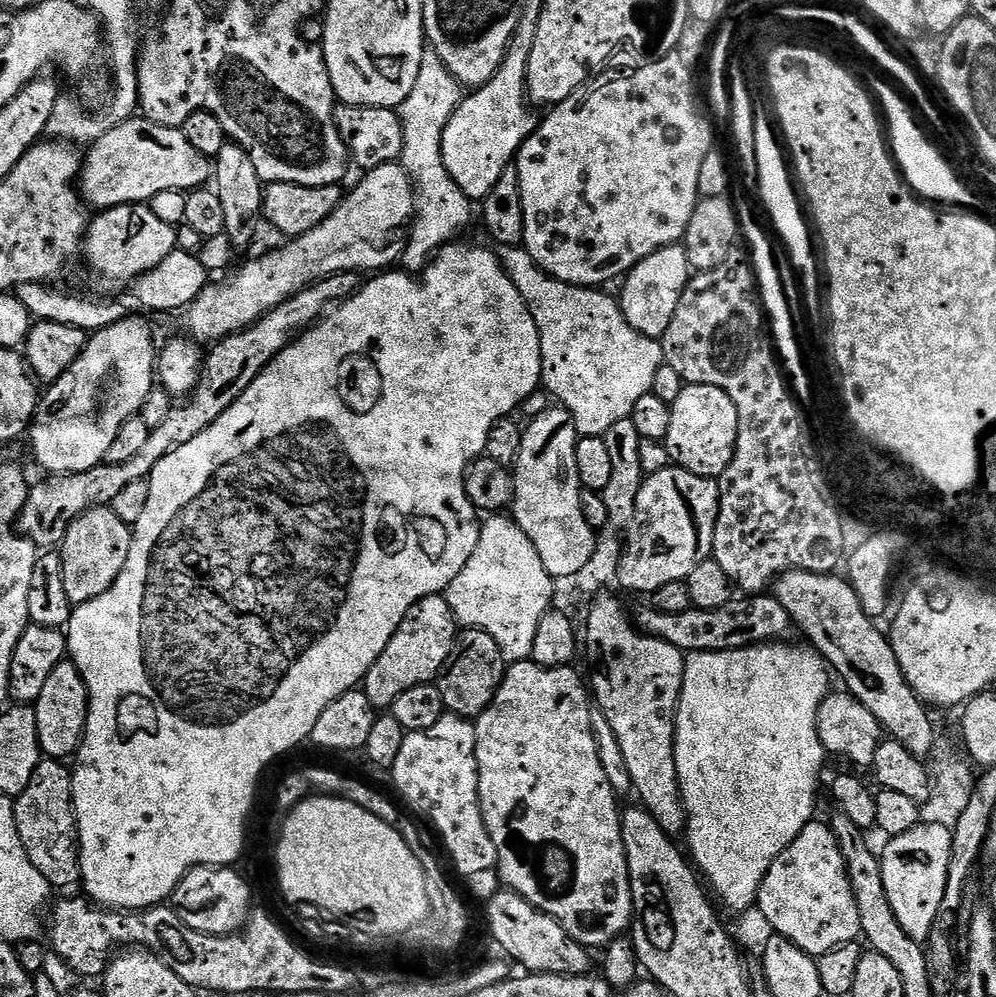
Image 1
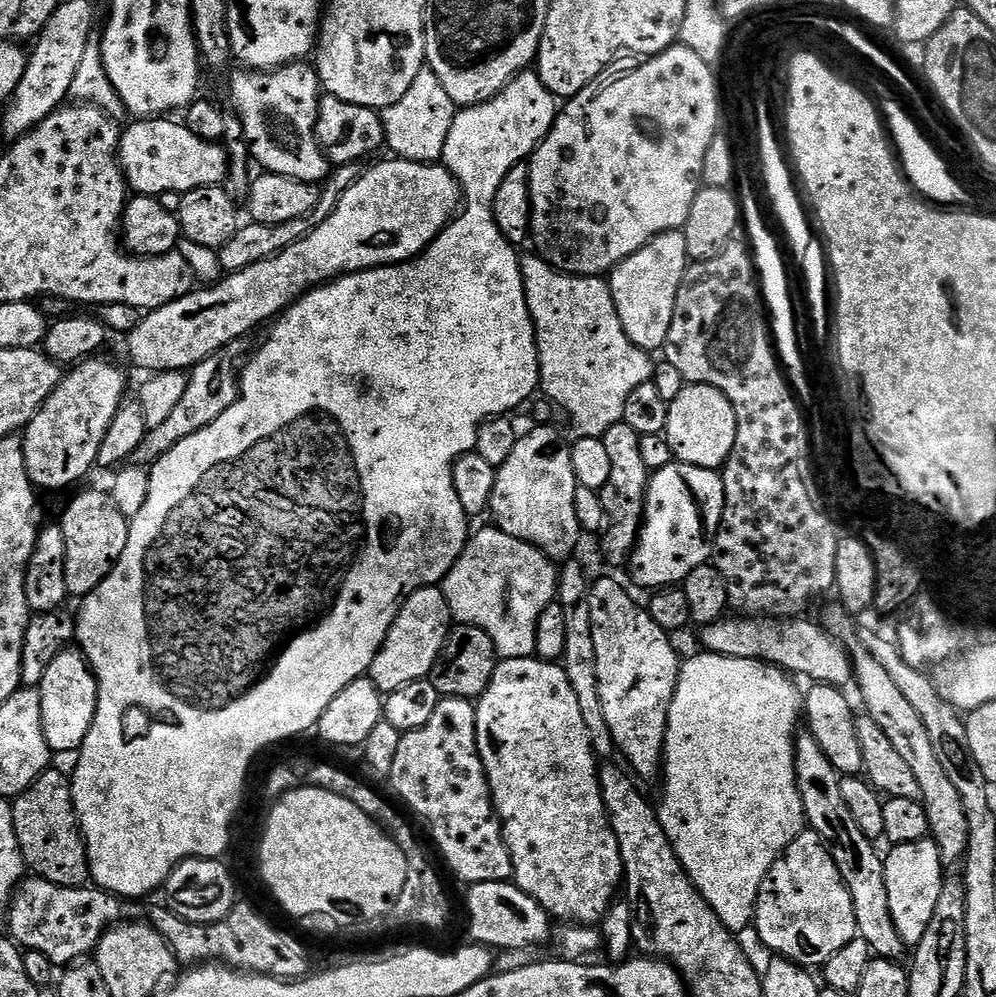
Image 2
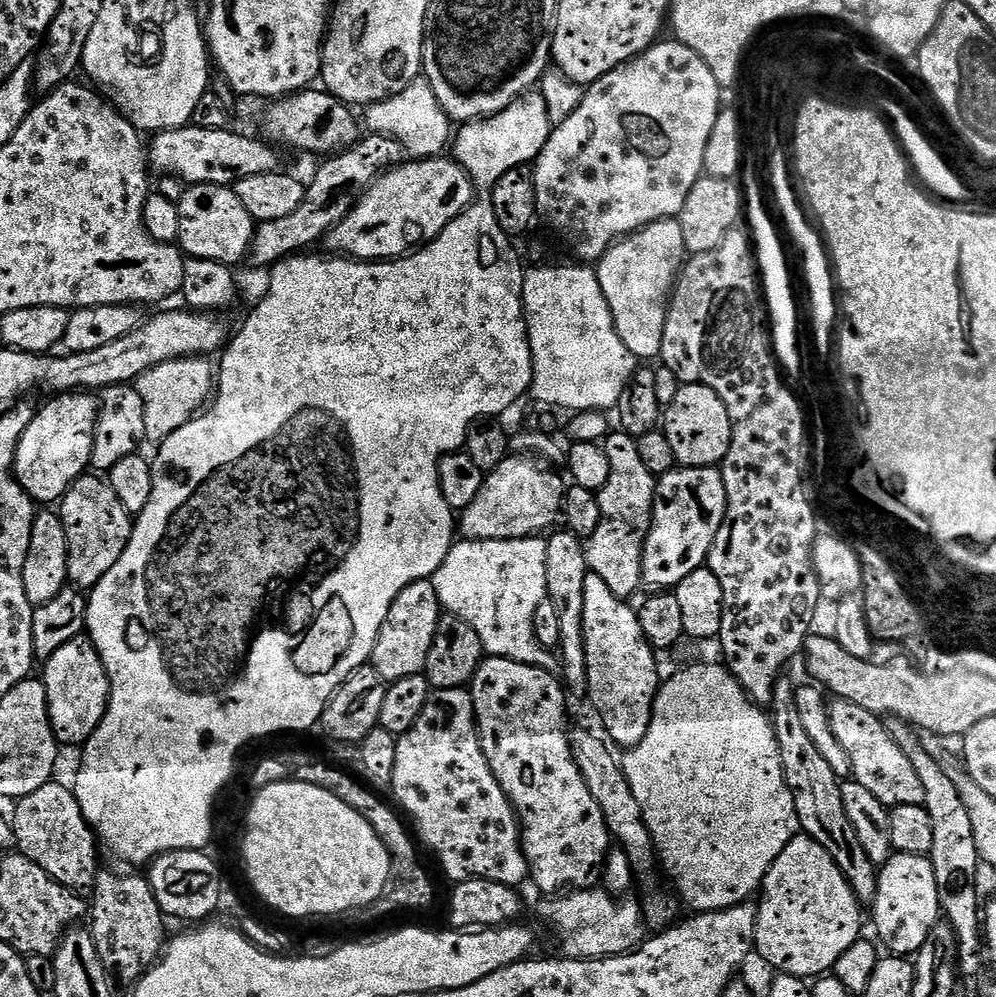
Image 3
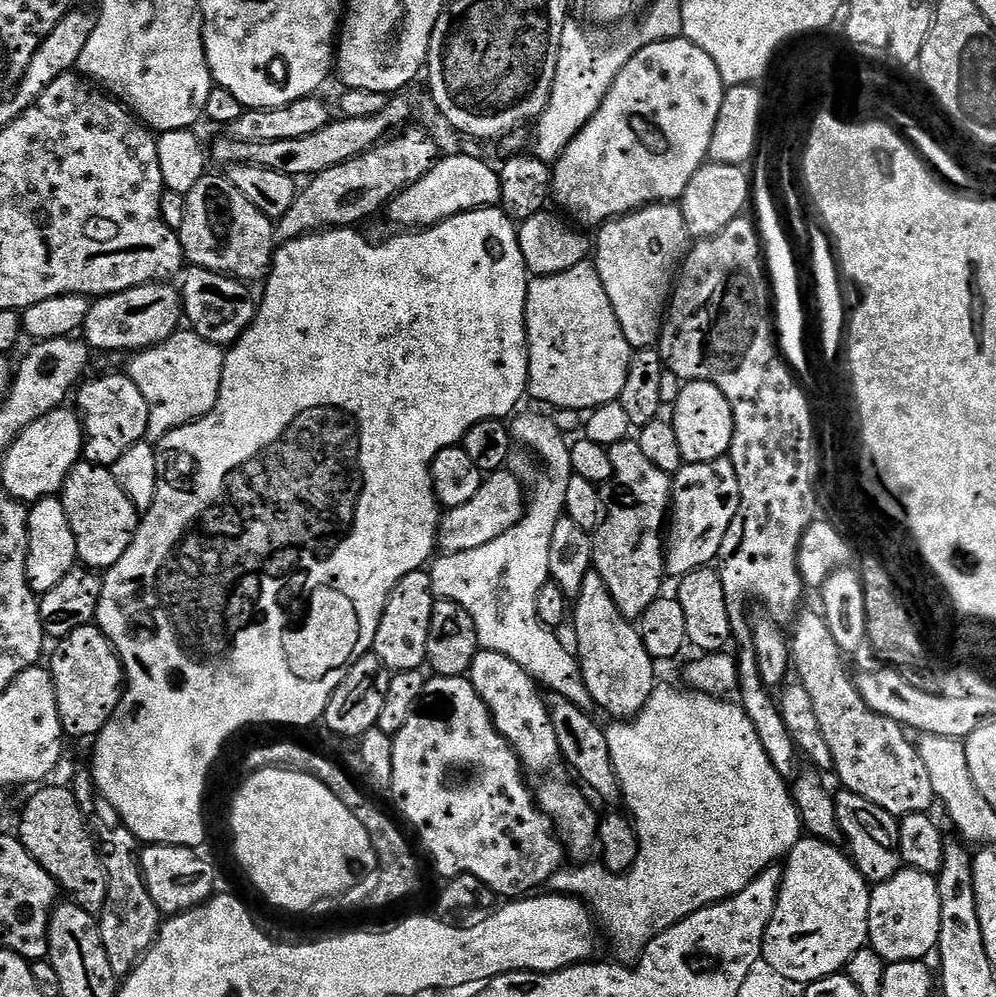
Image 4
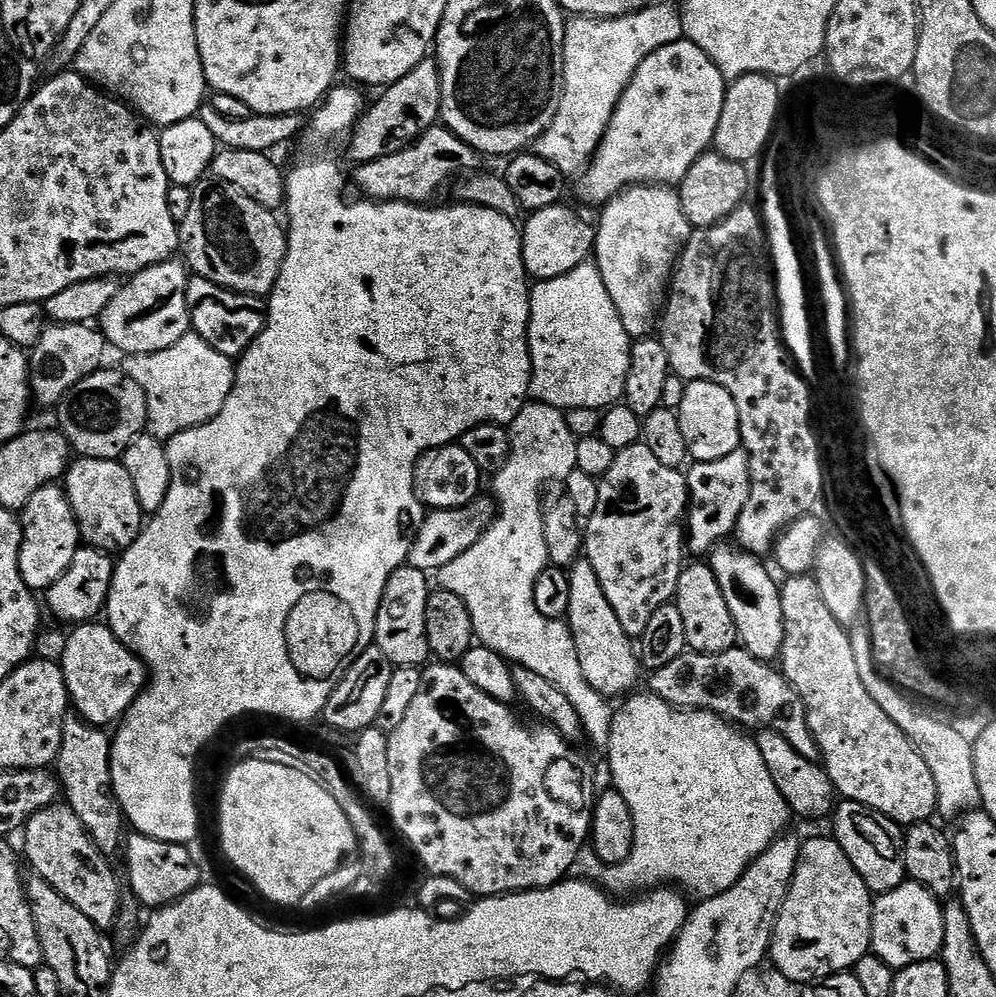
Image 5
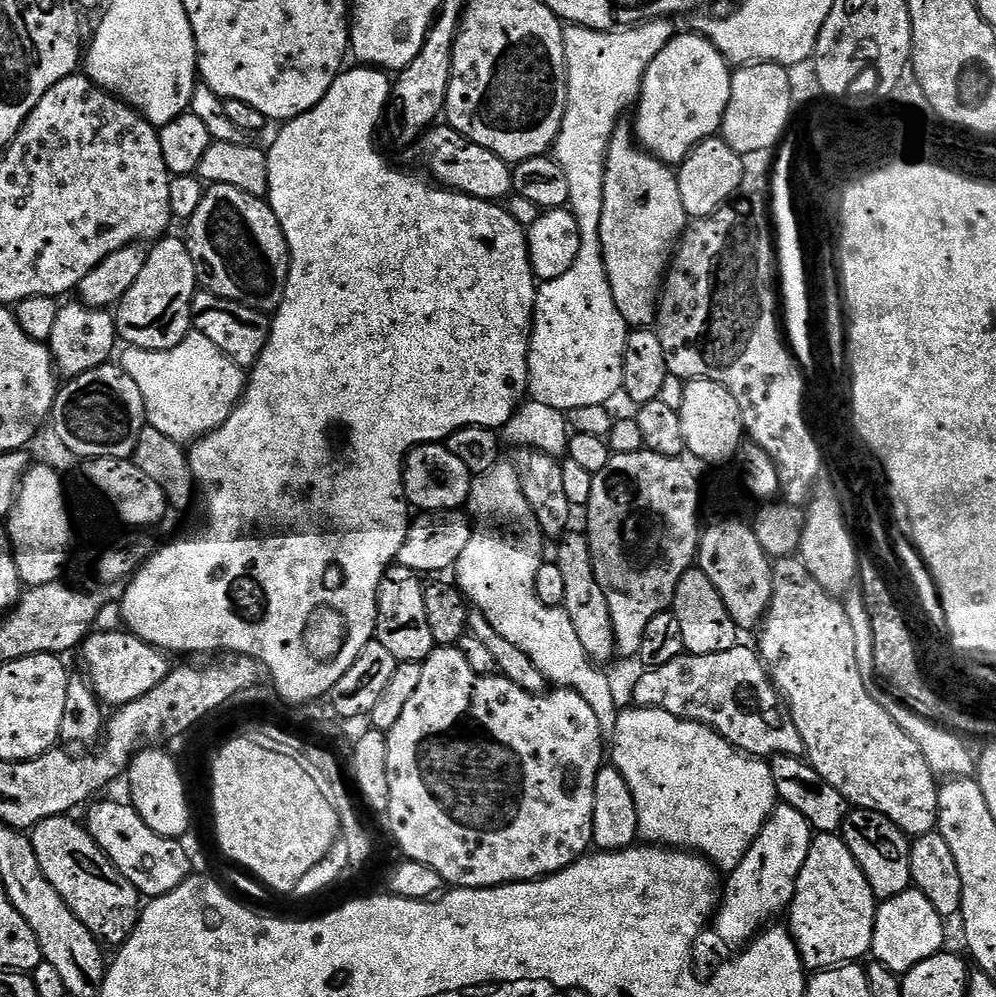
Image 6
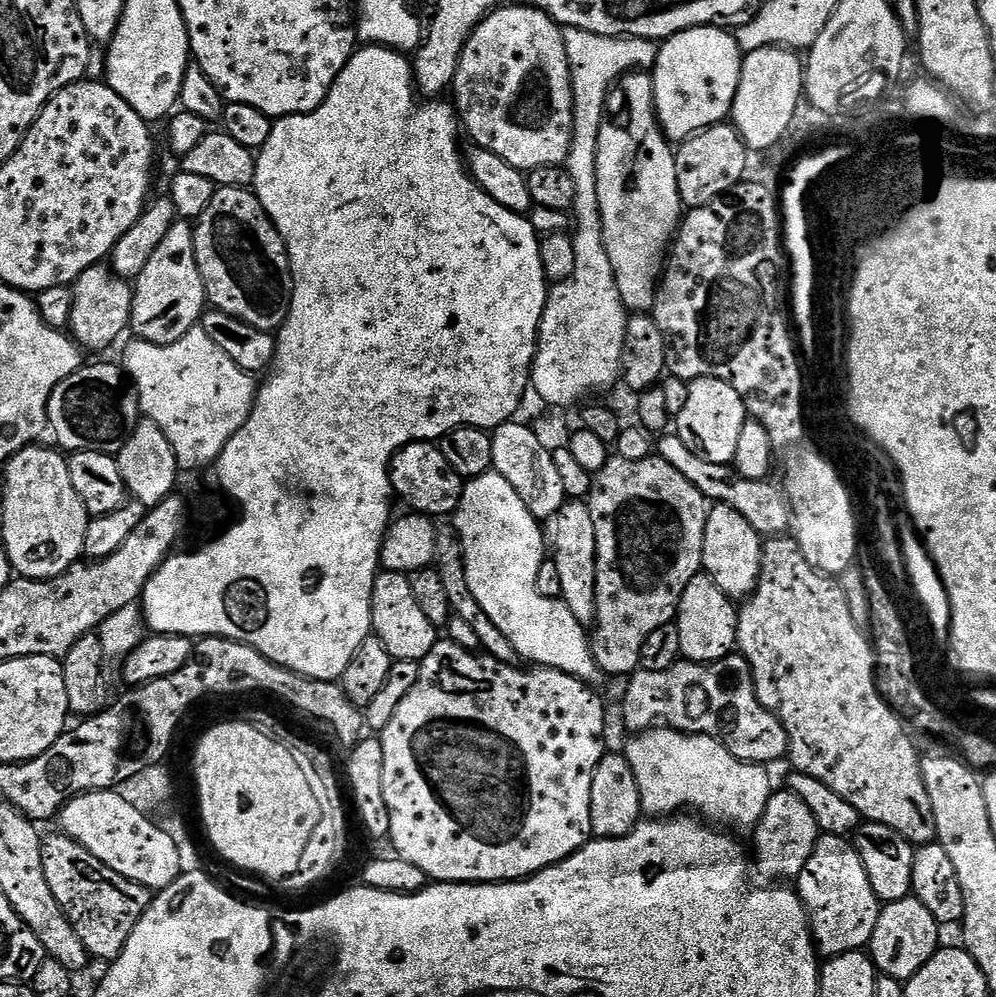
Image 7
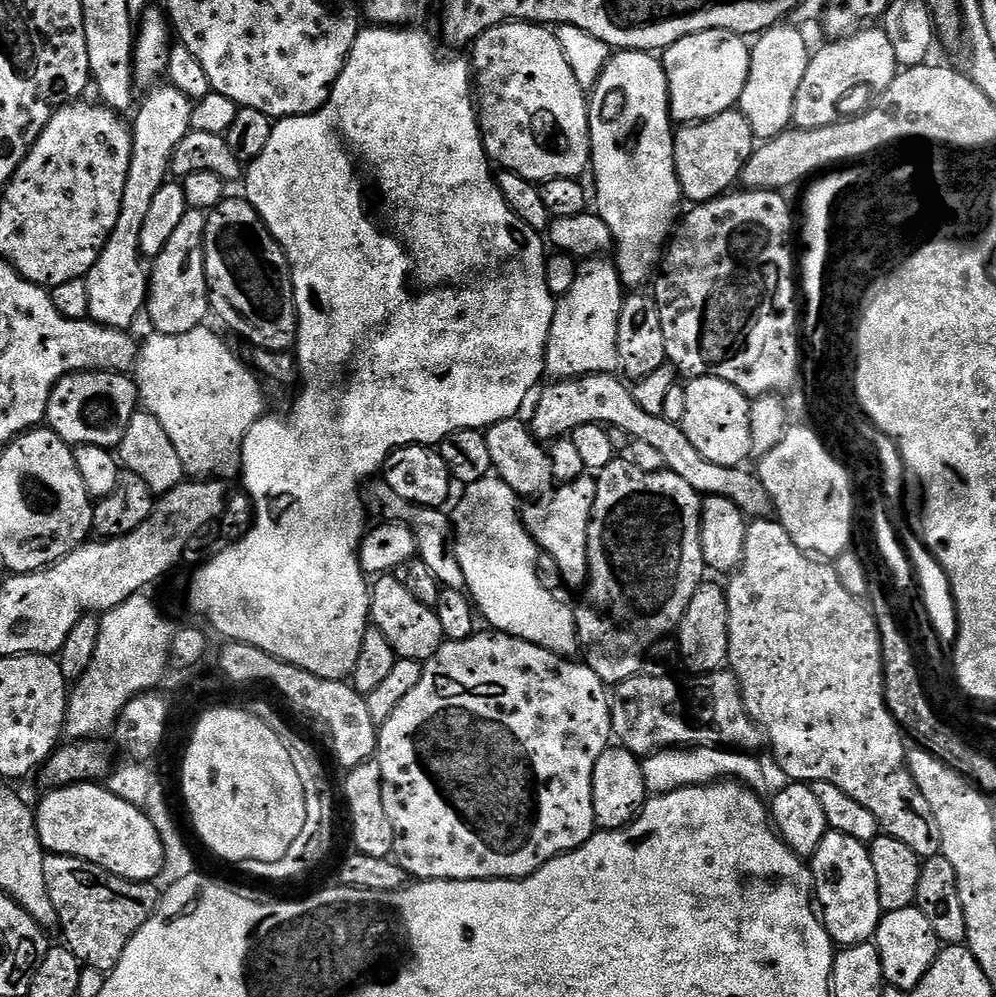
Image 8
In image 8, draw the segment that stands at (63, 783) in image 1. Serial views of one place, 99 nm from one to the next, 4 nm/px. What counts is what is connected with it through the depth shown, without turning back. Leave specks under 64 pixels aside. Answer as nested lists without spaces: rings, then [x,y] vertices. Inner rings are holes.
[[[45,855],[44,873],[50,902],[58,910],[59,931],[64,932],[63,943],[83,967],[105,974],[112,972],[130,938],[154,914],[161,889],[146,880],[123,880],[77,856]]]

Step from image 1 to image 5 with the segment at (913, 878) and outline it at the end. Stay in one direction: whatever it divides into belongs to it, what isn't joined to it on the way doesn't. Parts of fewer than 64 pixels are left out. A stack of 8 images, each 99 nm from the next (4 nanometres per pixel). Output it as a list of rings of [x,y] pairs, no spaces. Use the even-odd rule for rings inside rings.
[[[905,882],[889,892],[879,893],[872,905],[871,951],[894,970],[914,962],[935,960],[944,946],[944,909],[928,888]]]

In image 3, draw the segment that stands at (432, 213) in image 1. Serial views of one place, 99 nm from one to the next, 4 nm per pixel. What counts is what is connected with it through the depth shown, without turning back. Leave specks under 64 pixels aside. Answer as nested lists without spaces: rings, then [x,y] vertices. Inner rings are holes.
[[[417,78],[389,100],[379,100],[363,109],[362,120],[367,131],[381,136],[390,136],[404,147],[405,153],[412,158],[436,158],[444,147],[449,147],[454,136],[454,124],[442,110],[430,82]]]

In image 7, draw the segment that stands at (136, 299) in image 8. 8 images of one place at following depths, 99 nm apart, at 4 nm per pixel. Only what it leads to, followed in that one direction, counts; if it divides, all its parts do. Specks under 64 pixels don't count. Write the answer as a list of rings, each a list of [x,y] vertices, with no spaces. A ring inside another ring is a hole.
[[[167,198],[161,200],[153,199],[145,207],[144,212],[126,230],[126,234],[118,241],[116,247],[110,253],[112,268],[120,276],[115,276],[110,269],[104,268],[103,263],[98,263],[76,279],[74,285],[74,310],[70,310],[70,322],[68,328],[70,335],[81,349],[92,352],[104,352],[123,332],[127,333],[132,319],[132,290],[133,285],[129,282],[135,281],[137,276],[146,270],[146,262],[150,262],[150,254],[158,250],[162,238],[170,234],[172,225],[176,223],[176,207],[174,202]]]

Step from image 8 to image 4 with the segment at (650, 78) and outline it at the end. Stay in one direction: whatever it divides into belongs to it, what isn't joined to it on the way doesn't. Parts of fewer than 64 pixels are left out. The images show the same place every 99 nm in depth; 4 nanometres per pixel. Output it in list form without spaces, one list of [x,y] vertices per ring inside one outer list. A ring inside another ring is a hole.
[[[672,202],[650,204],[646,208],[639,208],[636,212],[629,212],[627,216],[618,216],[615,220],[609,220],[595,233],[595,236],[594,263],[602,278],[602,286],[606,286],[606,298],[610,298],[614,314],[618,314],[618,326],[622,326],[622,334],[626,334],[626,342],[630,342],[633,350],[656,348],[660,342],[660,332],[664,328],[664,317],[668,311],[668,302],[680,265],[684,263],[690,247],[686,222],[679,207]]]

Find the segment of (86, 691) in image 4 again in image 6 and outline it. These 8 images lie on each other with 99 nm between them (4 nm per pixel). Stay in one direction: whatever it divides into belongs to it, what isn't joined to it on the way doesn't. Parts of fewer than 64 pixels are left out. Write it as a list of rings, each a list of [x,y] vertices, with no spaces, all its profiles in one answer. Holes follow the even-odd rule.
[[[124,630],[93,631],[83,642],[83,652],[85,668],[83,671],[86,673],[88,683],[91,684],[101,704],[111,706],[113,709],[142,698],[161,684],[170,671],[169,657],[165,653]]]

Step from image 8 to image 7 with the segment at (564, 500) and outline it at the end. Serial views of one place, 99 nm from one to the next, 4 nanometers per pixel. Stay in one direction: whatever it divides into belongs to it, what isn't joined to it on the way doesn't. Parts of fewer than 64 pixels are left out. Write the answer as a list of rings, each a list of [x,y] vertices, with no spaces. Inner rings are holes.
[[[568,500],[546,521],[546,536],[550,541],[550,559],[558,566],[558,578],[562,581],[559,599],[570,606],[570,614],[585,626],[596,622],[596,539],[594,520],[584,500]]]

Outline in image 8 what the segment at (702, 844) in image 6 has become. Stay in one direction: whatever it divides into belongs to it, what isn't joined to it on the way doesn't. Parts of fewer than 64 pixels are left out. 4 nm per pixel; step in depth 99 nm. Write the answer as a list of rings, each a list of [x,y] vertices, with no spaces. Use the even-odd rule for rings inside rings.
[[[676,746],[671,750],[657,750],[643,761],[644,777],[649,793],[659,794],[662,792],[673,792],[679,788],[689,786],[703,786],[713,782],[724,782],[731,778],[733,781],[744,784],[753,790],[760,790],[764,784],[764,768],[756,761],[757,757],[745,754],[740,750],[725,750],[720,746]]]

